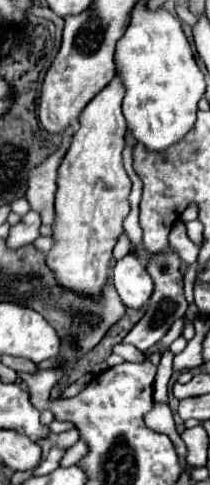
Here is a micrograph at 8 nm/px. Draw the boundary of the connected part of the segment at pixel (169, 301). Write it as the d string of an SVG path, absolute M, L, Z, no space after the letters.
M169 245L157 253L153 253L153 257L147 261L147 271L155 283L155 291L149 299L149 305L147 305L147 311L145 315L141 317L141 321L129 331L127 335L127 343L135 345L139 351L147 351L153 343L157 343L165 333L167 329L171 327L171 323L177 319L177 317L183 317L185 315L185 309L187 309L187 299L185 299L185 293L183 293L183 275L181 275L181 257L177 255L177 251Z

